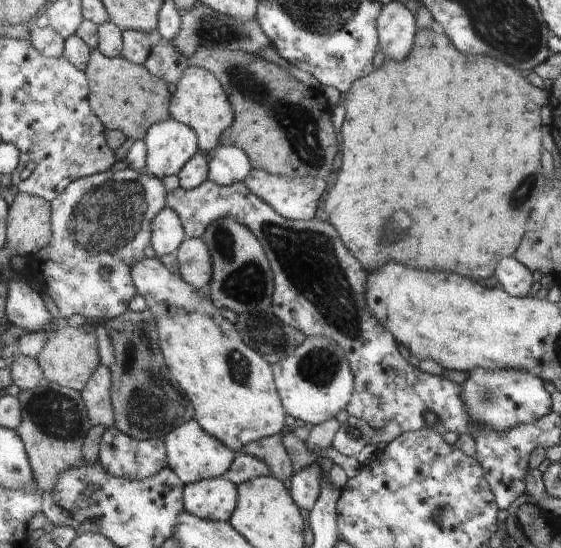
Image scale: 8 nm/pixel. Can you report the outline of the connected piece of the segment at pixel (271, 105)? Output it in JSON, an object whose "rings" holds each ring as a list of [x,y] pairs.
{"rings":[[[202,47],[188,58],[189,66],[208,69],[222,85],[233,111],[232,124],[220,135],[220,144],[239,146],[250,159],[254,169],[262,169],[274,175],[287,177],[312,177],[324,179],[330,176],[332,160],[338,152],[338,136],[332,128],[330,108],[322,94],[323,88],[310,90],[304,83],[294,80],[280,66],[258,58],[258,54],[244,51],[218,50]]]}

